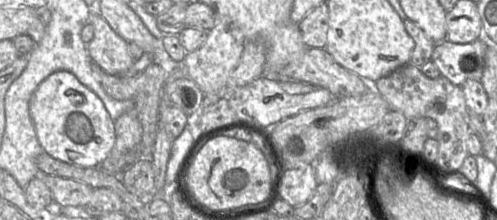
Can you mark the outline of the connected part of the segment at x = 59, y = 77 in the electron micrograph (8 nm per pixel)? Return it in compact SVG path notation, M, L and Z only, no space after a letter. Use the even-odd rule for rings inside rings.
M59 70L44 79L30 99L29 112L40 145L55 159L80 167L96 167L114 147L113 119L101 99L71 72Z

